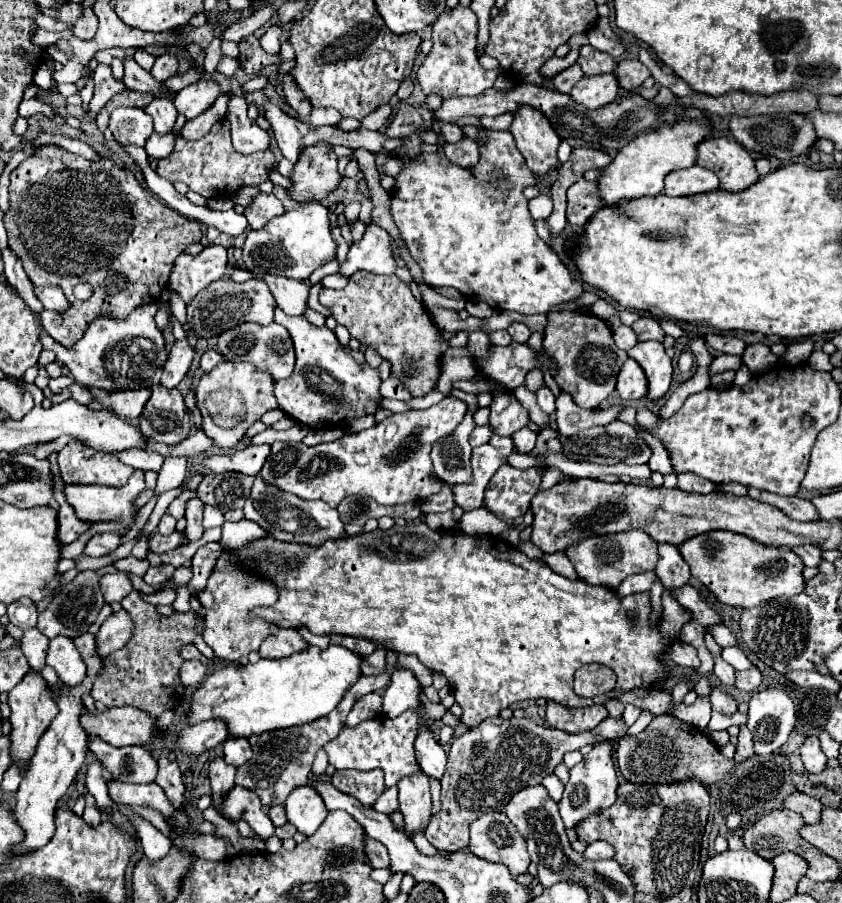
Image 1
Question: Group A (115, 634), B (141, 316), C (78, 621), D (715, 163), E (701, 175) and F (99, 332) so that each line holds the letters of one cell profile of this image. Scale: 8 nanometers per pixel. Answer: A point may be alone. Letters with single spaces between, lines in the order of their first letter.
A
B F
C
D
E

